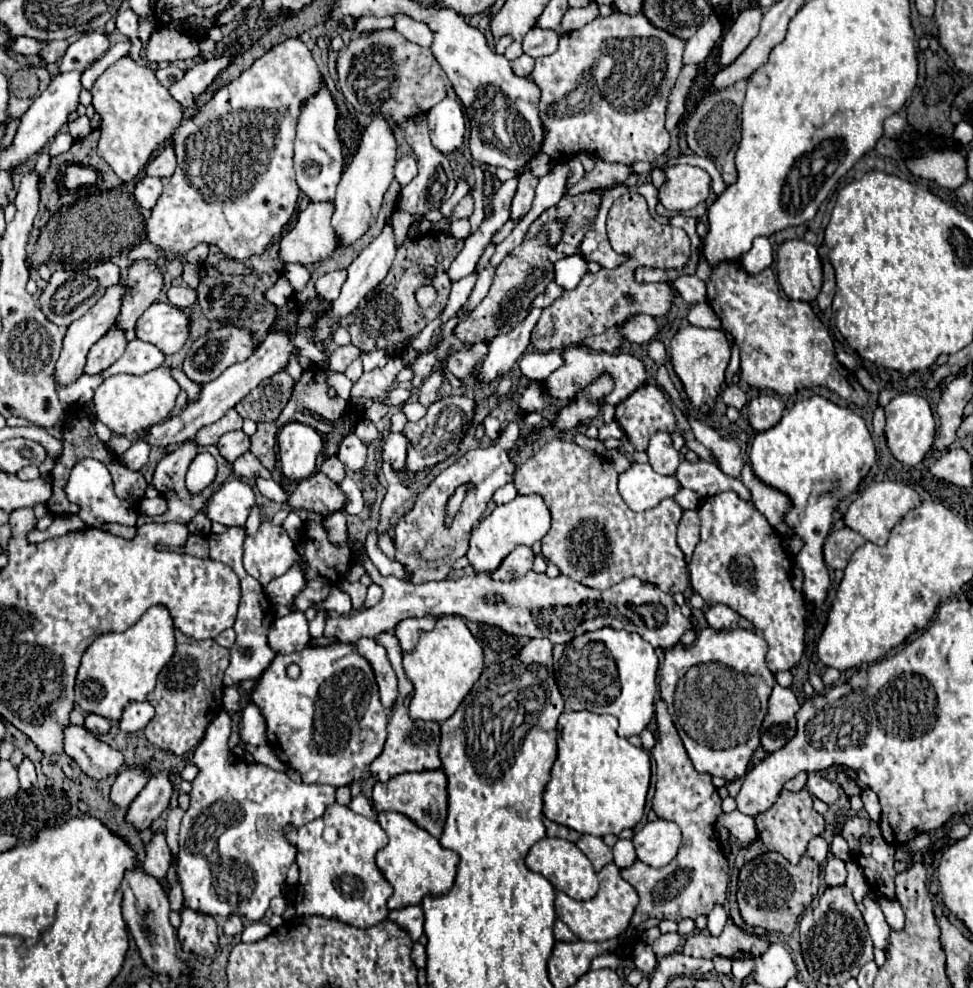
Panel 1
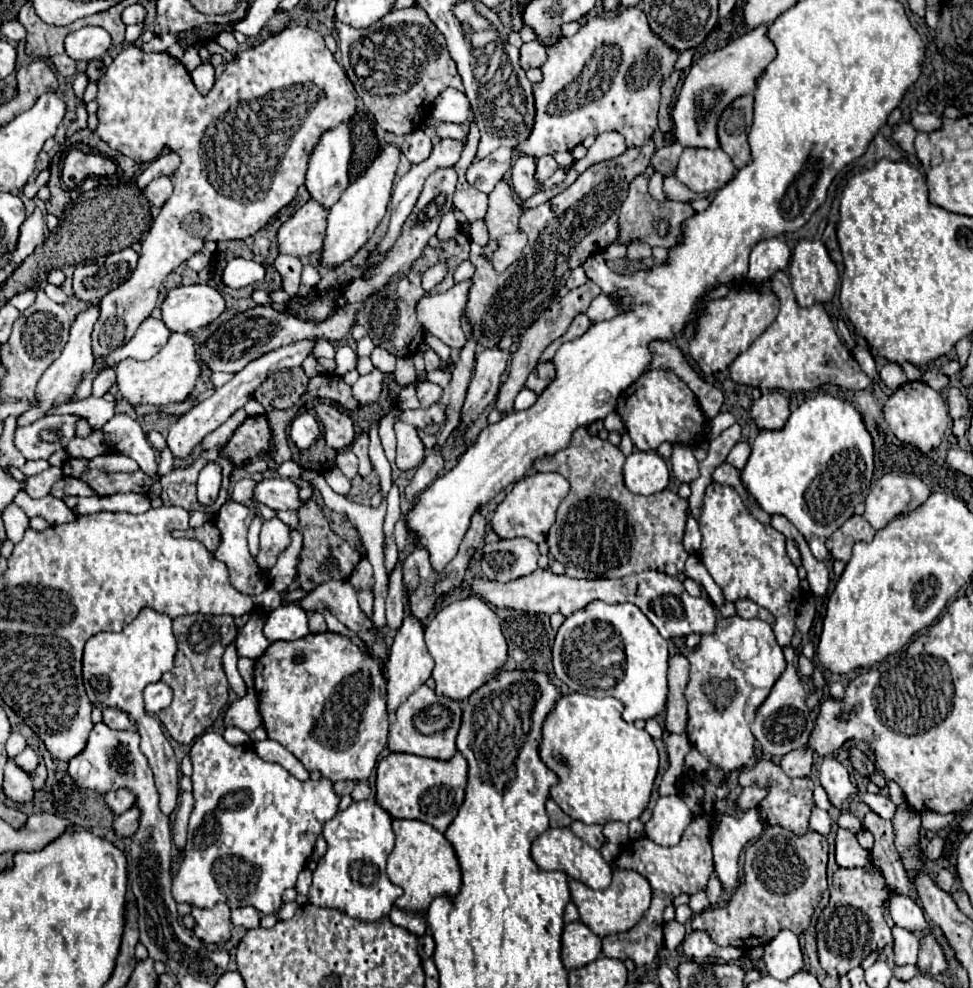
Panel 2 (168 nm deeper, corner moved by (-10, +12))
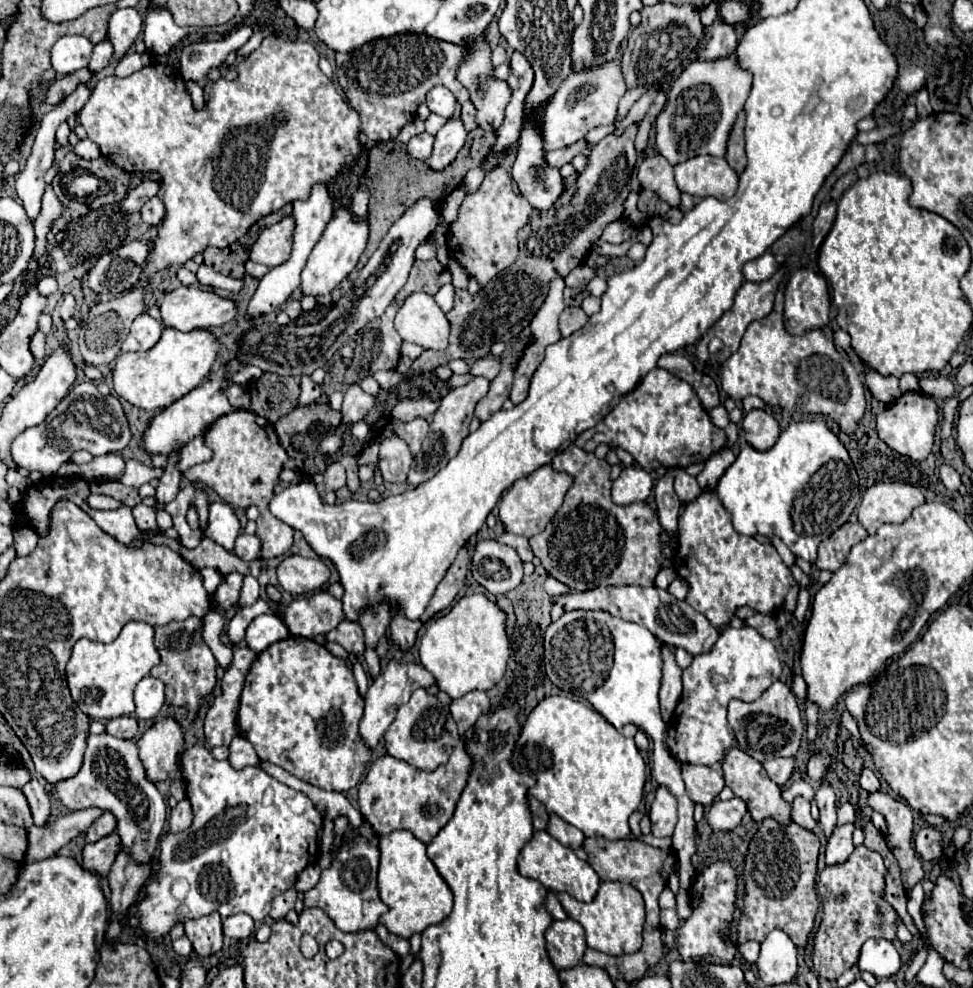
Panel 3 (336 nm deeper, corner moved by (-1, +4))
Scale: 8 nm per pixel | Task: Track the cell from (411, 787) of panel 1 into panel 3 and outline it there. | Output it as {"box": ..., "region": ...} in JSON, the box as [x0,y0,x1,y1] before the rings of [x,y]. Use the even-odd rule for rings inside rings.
{"box":[359,745,471,843],"region":[[[463,745],[455,747],[449,761],[431,773],[421,771],[391,755],[379,757],[371,765],[365,781],[359,785],[359,811],[365,821],[371,823],[377,835],[389,835],[391,831],[407,829],[419,841],[429,843],[453,817],[461,791],[467,785],[469,765],[471,761]]]}

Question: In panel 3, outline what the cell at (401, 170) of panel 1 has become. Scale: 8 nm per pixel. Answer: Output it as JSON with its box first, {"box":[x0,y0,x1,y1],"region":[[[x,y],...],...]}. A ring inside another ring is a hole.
{"box":[407,133,433,159],"region":[[[421,133],[417,137],[411,137],[411,141],[407,143],[407,155],[411,159],[425,159],[429,157],[433,147],[433,137],[429,133]]]}

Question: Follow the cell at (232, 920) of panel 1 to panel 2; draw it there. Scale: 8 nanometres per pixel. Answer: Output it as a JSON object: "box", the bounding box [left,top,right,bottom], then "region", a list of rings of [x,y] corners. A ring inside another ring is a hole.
{"box":[232,907,260,929],"region":[[[238,907],[232,911],[232,923],[242,925],[246,929],[252,929],[252,927],[260,925],[260,915],[254,907]]]}

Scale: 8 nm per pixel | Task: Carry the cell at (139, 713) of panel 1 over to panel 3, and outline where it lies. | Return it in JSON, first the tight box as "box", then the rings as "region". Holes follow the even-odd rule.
{"box":[135,677,165,719],"region":[[[143,677],[135,687],[135,715],[139,719],[155,719],[165,703],[165,693],[161,681],[155,677]]]}

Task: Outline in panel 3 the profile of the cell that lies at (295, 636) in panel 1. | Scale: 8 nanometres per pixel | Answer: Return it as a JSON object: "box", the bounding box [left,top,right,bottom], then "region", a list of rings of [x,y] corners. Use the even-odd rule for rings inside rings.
{"box":[247,615,291,655],"region":[[[259,615],[251,621],[251,625],[247,627],[247,647],[253,649],[257,655],[267,649],[271,643],[283,641],[287,639],[291,633],[285,625],[283,619],[279,619],[277,615]]]}

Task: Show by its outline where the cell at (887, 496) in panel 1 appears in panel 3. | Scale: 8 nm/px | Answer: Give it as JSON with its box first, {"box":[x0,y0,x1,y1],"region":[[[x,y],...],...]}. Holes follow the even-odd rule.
{"box":[857,483,923,535],"region":[[[877,483],[869,487],[857,507],[859,523],[869,535],[885,523],[901,523],[911,511],[923,503],[923,493],[907,483]]]}

